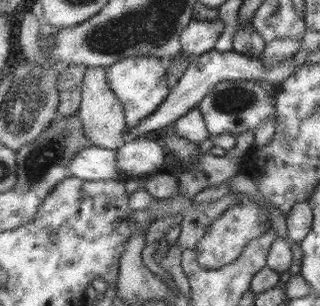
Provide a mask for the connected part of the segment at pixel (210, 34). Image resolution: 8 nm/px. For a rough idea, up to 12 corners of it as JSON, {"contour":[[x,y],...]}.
{"contour":[[190,20],[180,32],[181,52],[202,55],[215,49],[224,30],[214,21]]}

